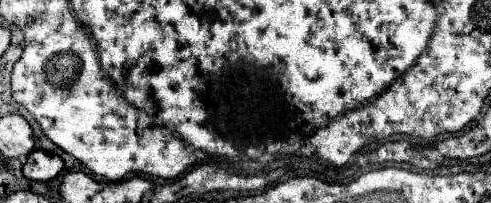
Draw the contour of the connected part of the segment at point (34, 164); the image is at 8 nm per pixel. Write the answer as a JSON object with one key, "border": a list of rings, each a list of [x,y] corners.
{"border":[[[34,150],[28,154],[26,162],[24,162],[24,176],[30,180],[52,180],[60,174],[60,170],[64,168],[64,162],[60,156],[48,154],[44,150]]]}

